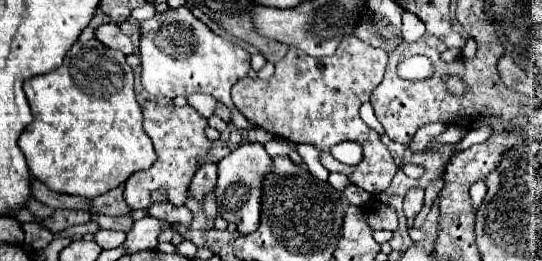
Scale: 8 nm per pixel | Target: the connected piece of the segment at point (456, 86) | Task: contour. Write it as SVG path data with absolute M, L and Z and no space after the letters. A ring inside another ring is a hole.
M445 76L443 82L445 82L449 94L453 94L453 96L461 96L461 94L467 92L467 86L465 86L465 84L461 82L461 78L457 78L457 76Z

